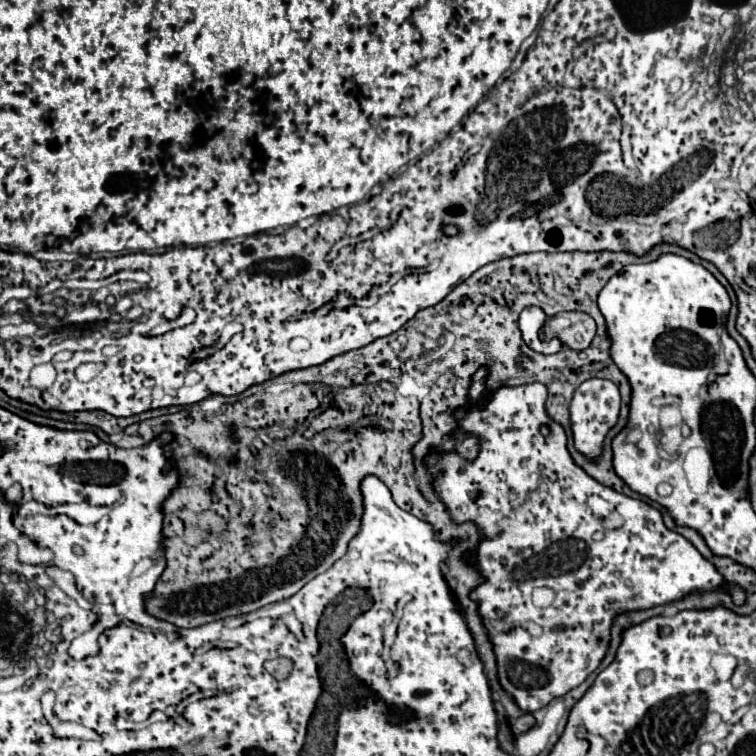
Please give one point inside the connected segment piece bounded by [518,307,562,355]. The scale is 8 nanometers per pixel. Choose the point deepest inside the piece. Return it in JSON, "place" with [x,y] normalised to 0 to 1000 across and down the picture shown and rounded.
{"place":[704,422]}

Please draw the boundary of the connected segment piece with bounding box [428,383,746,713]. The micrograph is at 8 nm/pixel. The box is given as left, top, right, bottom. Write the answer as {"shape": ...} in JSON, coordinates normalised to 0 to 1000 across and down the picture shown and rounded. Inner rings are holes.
{"shape":[[[717,507],[659,515],[640,541],[630,538],[619,546],[603,546],[603,552],[611,554],[608,567],[635,578],[638,594],[630,610],[616,610],[606,599],[571,599],[566,604],[569,626],[587,626],[582,634],[574,634],[574,644],[590,673],[603,689],[630,689],[640,705],[640,716],[632,724],[632,747],[643,771],[624,782],[624,792],[632,795],[640,827],[646,827],[646,840],[656,853],[661,906],[683,925],[690,940],[701,943],[749,919],[788,888],[807,856],[812,816],[899,795],[913,784],[947,779],[960,782],[974,803],[987,798],[987,782],[976,774],[963,774],[947,750],[931,739],[907,710],[886,702],[868,671],[794,642],[757,610],[749,594],[746,567],[720,544],[722,525],[725,515]],[[717,565],[725,565],[728,573],[717,575]],[[812,673],[825,684],[825,694],[815,702],[804,702],[796,689]],[[791,702],[799,705],[796,716],[786,716],[786,705]],[[706,776],[733,779],[735,790],[725,806],[712,806],[704,798]]]}

